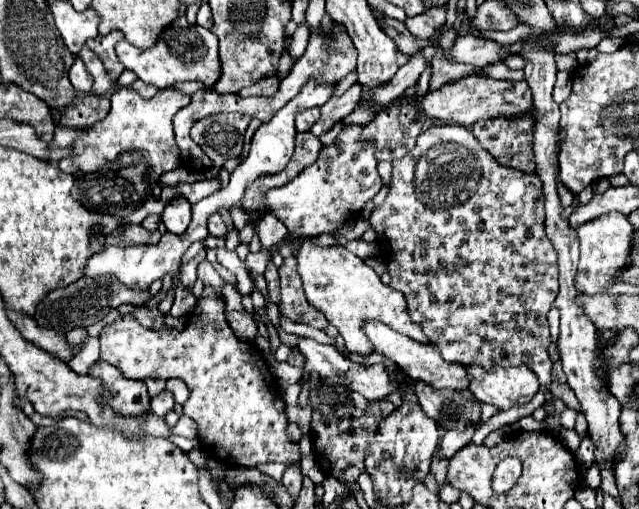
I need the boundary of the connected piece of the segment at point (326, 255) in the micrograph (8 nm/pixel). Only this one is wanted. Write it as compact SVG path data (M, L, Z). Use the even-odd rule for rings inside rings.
M310 239L302 241L300 253L298 253L298 273L304 281L304 291L310 305L320 309L326 315L326 319L340 331L340 335L344 337L344 345L350 353L356 353L362 357L368 357L374 353L374 345L362 331L362 325L368 319L386 323L394 331L418 343L430 343L422 327L412 323L406 309L404 295L384 285L380 277L368 265L362 263L360 257L356 257L354 253L348 253L344 247L336 245L336 247L322 249L322 247L312 245Z

